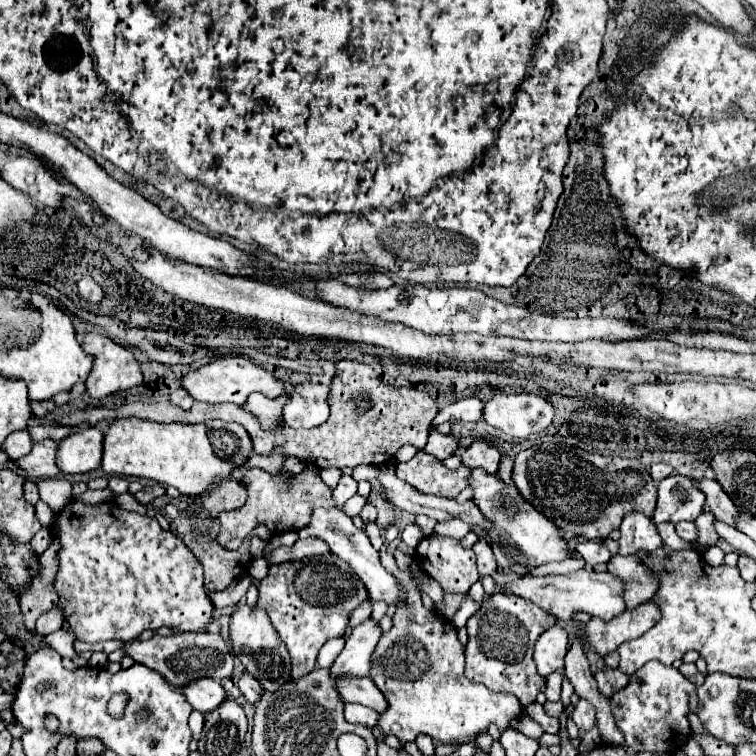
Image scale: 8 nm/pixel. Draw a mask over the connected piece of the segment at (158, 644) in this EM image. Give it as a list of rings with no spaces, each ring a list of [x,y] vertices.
[[[174,633],[170,637],[154,635],[150,641],[128,641],[124,643],[126,655],[136,663],[142,663],[158,671],[174,689],[184,689],[188,681],[196,677],[212,677],[216,681],[232,677],[234,671],[234,653],[228,641],[220,633]]]

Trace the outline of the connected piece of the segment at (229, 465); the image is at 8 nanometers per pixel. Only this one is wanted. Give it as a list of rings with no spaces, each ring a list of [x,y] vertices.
[[[118,419],[104,431],[104,457],[102,457],[102,469],[108,475],[132,475],[132,477],[144,477],[154,479],[162,485],[176,487],[182,495],[202,495],[210,491],[220,479],[228,479],[232,469],[242,467],[252,453],[252,437],[248,431],[238,423],[226,423],[218,421],[216,429],[210,429],[206,423],[158,423],[150,419]]]

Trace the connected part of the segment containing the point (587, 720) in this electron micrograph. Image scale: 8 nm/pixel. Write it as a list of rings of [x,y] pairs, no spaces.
[[[580,699],[578,705],[576,705],[576,709],[574,709],[574,713],[572,713],[572,719],[578,725],[578,729],[582,733],[586,733],[586,731],[590,731],[596,725],[596,717],[594,715],[596,715],[594,707],[588,701]]]

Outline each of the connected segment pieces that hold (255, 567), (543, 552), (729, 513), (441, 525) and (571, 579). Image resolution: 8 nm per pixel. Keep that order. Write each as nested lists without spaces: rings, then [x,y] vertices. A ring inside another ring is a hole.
[[[254,559],[252,563],[250,563],[250,567],[248,567],[248,573],[250,573],[250,577],[254,577],[256,581],[262,581],[264,577],[266,577],[266,571],[268,571],[268,561],[266,559]]]
[[[472,469],[468,483],[474,489],[474,503],[490,521],[496,523],[496,527],[488,531],[488,535],[494,541],[492,543],[494,557],[502,569],[510,567],[514,569],[514,573],[520,575],[530,571],[532,567],[538,567],[550,561],[564,561],[570,555],[570,549],[560,537],[558,527],[554,527],[550,519],[546,519],[528,501],[524,501],[516,487],[504,485],[502,481],[496,479],[496,475],[488,475],[482,469]]]
[[[700,479],[700,481],[696,481],[696,485],[700,487],[702,493],[706,493],[706,507],[714,513],[714,517],[722,523],[736,527],[738,509],[732,503],[732,499],[728,497],[728,493],[724,493],[722,485],[714,479]]]
[[[460,519],[437,522],[436,527],[434,527],[434,533],[436,533],[436,535],[450,536],[458,540],[465,537],[471,531],[472,525],[465,523]]]
[[[578,569],[570,575],[546,575],[546,577],[524,575],[512,583],[496,585],[496,591],[514,593],[514,595],[520,595],[524,599],[530,599],[532,603],[542,607],[546,613],[552,613],[560,623],[568,623],[572,615],[578,611],[584,611],[592,617],[609,621],[626,609],[626,603],[624,603],[626,583],[610,571],[596,573],[596,571]]]

